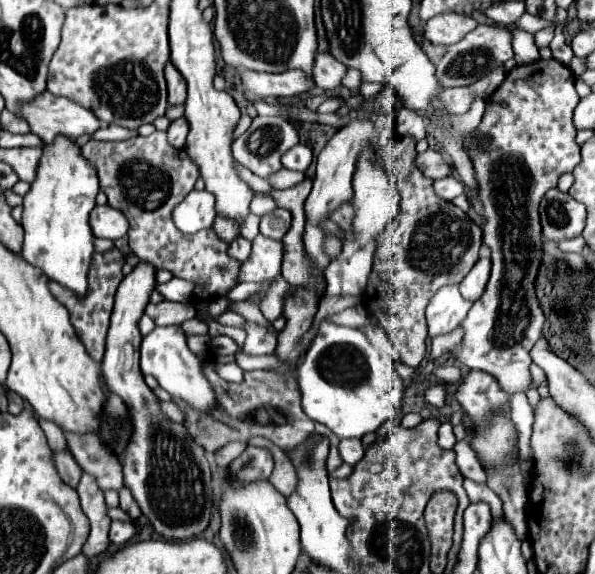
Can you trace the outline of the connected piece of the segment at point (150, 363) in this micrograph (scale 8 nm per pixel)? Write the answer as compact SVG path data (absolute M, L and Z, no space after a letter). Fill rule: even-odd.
M179 325L155 327L147 337L143 337L141 371L145 375L153 375L167 393L185 401L197 413L209 413L211 409L217 409L217 405L219 405L215 389L211 389L211 383L207 381L199 357L189 351L189 347L185 343L185 333Z

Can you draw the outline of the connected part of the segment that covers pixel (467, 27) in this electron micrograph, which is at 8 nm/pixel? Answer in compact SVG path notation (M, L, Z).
M449 11L435 15L425 23L425 37L435 45L451 45L457 43L463 35L467 35L475 27L477 21L473 17Z

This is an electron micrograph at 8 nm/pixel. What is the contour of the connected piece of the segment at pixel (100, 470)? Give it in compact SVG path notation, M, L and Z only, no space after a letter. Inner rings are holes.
M65 433L65 437L69 443L69 451L79 467L95 477L101 491L119 491L121 487L125 487L119 457L111 457L111 453L103 449L103 441L99 441L99 437L91 433Z

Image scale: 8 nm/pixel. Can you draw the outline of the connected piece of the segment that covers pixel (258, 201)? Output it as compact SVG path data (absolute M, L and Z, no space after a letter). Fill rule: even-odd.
M255 197L251 201L251 213L255 215L265 215L265 213L271 213L275 209L275 201L271 197Z

